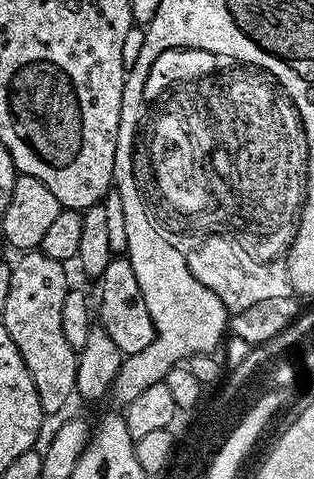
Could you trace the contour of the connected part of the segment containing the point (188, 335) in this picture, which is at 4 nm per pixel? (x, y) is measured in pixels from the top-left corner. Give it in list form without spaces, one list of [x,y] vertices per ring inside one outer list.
[[[126,198],[122,200],[123,215],[126,218],[126,236],[128,247],[126,256],[134,268],[134,276],[138,276],[138,288],[142,288],[142,296],[146,300],[146,308],[150,308],[150,320],[156,325],[156,339],[146,348],[137,354],[130,354],[125,357],[120,371],[116,377],[114,395],[121,404],[127,404],[138,396],[150,384],[158,384],[170,372],[170,368],[181,365],[185,360],[193,358],[195,354],[211,354],[217,348],[216,345],[223,340],[224,334],[229,329],[230,310],[217,302],[210,288],[206,288],[191,274],[190,268],[185,262],[178,258],[178,252],[169,252],[168,246],[163,246],[160,238],[155,238],[151,224],[144,219],[142,199]]]

